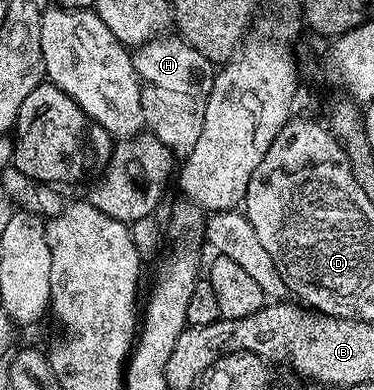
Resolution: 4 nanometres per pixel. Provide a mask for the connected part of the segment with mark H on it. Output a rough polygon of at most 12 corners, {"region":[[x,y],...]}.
{"region":[[172,34],[139,45],[147,131],[187,156],[214,65]]}

